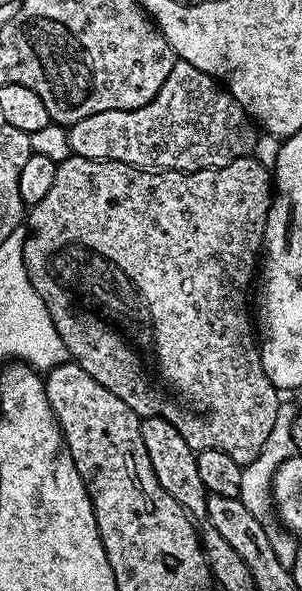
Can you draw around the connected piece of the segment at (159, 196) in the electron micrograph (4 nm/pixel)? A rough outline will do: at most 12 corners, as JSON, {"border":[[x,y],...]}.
{"border":[[71,156],[25,219],[66,353],[242,467],[272,174]]}

